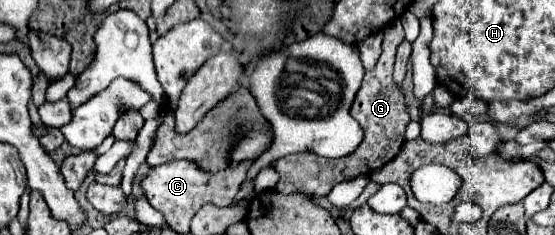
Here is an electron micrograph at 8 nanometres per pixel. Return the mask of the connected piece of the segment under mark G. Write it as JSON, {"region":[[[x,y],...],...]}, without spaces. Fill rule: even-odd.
{"region":[[[396,19],[394,23],[390,23],[384,29],[384,41],[382,41],[382,55],[376,63],[376,73],[374,69],[368,71],[364,75],[362,87],[354,99],[354,105],[350,109],[352,117],[362,125],[364,129],[364,141],[360,143],[358,151],[344,155],[342,159],[322,159],[320,155],[314,155],[312,151],[304,151],[304,153],[292,153],[286,155],[282,159],[278,159],[274,163],[274,169],[280,175],[278,181],[278,191],[288,195],[294,191],[300,191],[308,197],[312,195],[328,195],[330,189],[340,183],[340,181],[348,181],[354,179],[358,175],[368,175],[376,169],[380,169],[382,165],[386,165],[390,159],[396,157],[396,153],[400,151],[402,143],[404,143],[404,129],[410,123],[410,115],[406,111],[404,105],[404,95],[400,91],[400,87],[392,81],[392,65],[394,65],[394,53],[396,47],[402,43],[404,39],[404,31],[400,27],[400,21]]]}

